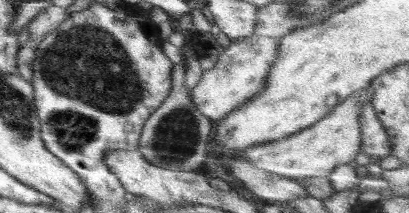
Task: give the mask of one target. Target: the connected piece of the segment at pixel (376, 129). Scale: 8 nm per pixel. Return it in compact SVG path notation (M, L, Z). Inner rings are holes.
M366 101L358 115L360 132L362 132L362 146L360 152L370 156L371 162L380 162L390 156L390 139L380 119L374 113L373 103Z

